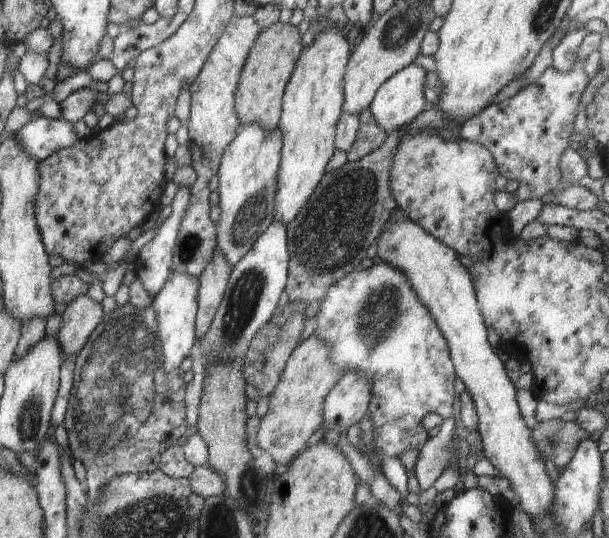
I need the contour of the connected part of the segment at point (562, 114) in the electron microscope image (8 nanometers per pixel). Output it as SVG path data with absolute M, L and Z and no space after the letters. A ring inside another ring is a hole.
M578 61L576 68L566 74L550 67L528 88L498 104L490 103L480 114L466 119L457 133L464 140L482 144L492 154L500 174L518 182L520 186L513 192L517 203L540 199L560 185L560 157L574 138L574 118L580 114L578 106L586 86L583 62Z

